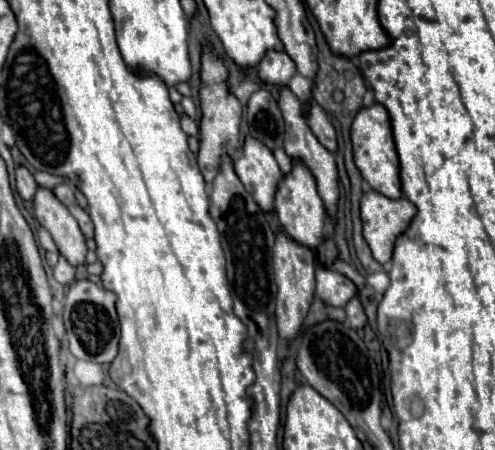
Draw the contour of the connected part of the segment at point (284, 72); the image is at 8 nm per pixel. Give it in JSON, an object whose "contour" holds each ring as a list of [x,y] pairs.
{"contour":[[[269,51],[259,63],[259,79],[267,85],[287,87],[293,75],[295,75],[295,63],[291,61],[291,57],[287,57],[287,53]]]}

